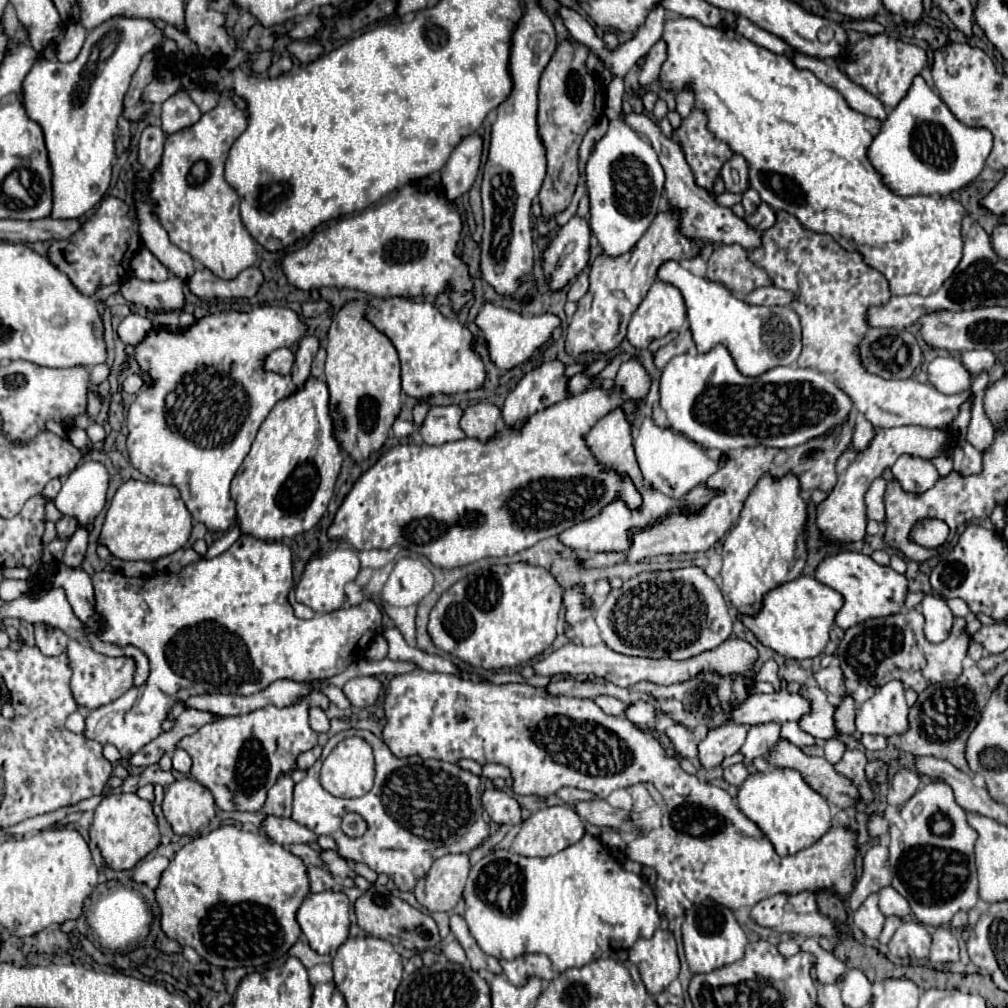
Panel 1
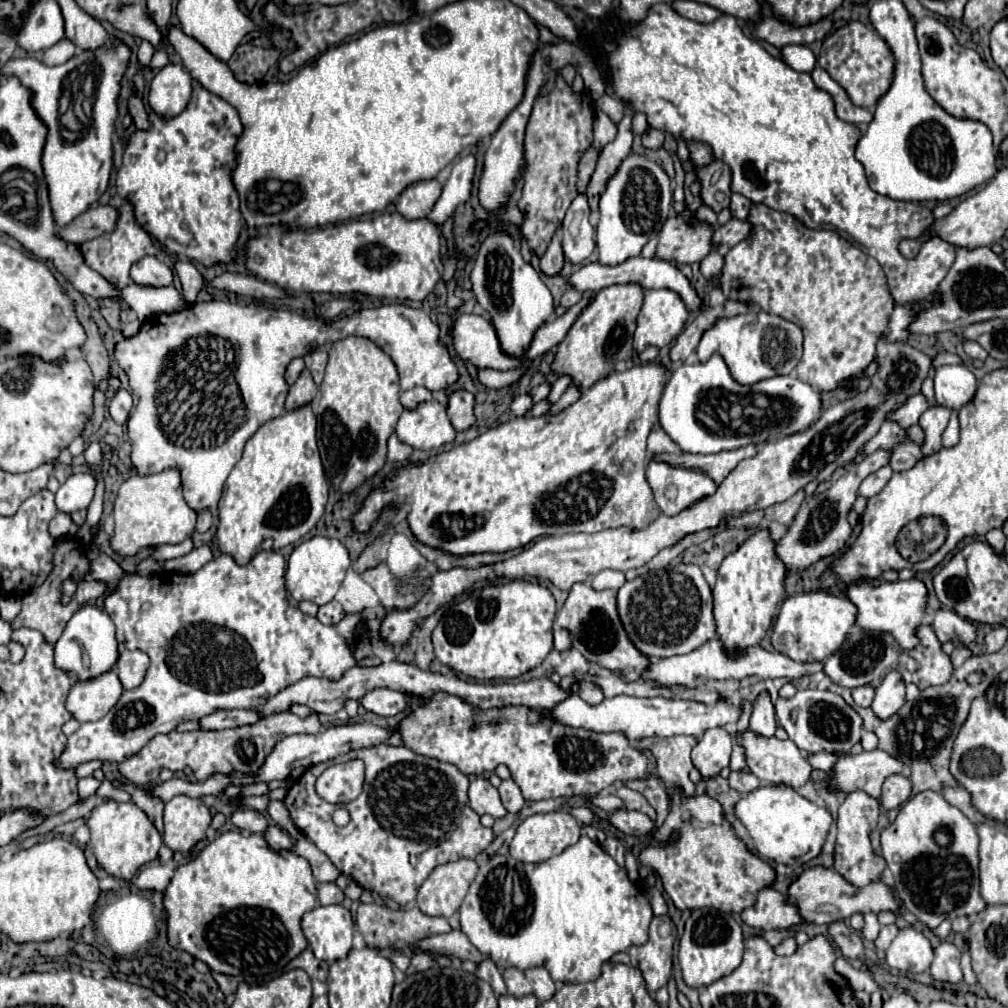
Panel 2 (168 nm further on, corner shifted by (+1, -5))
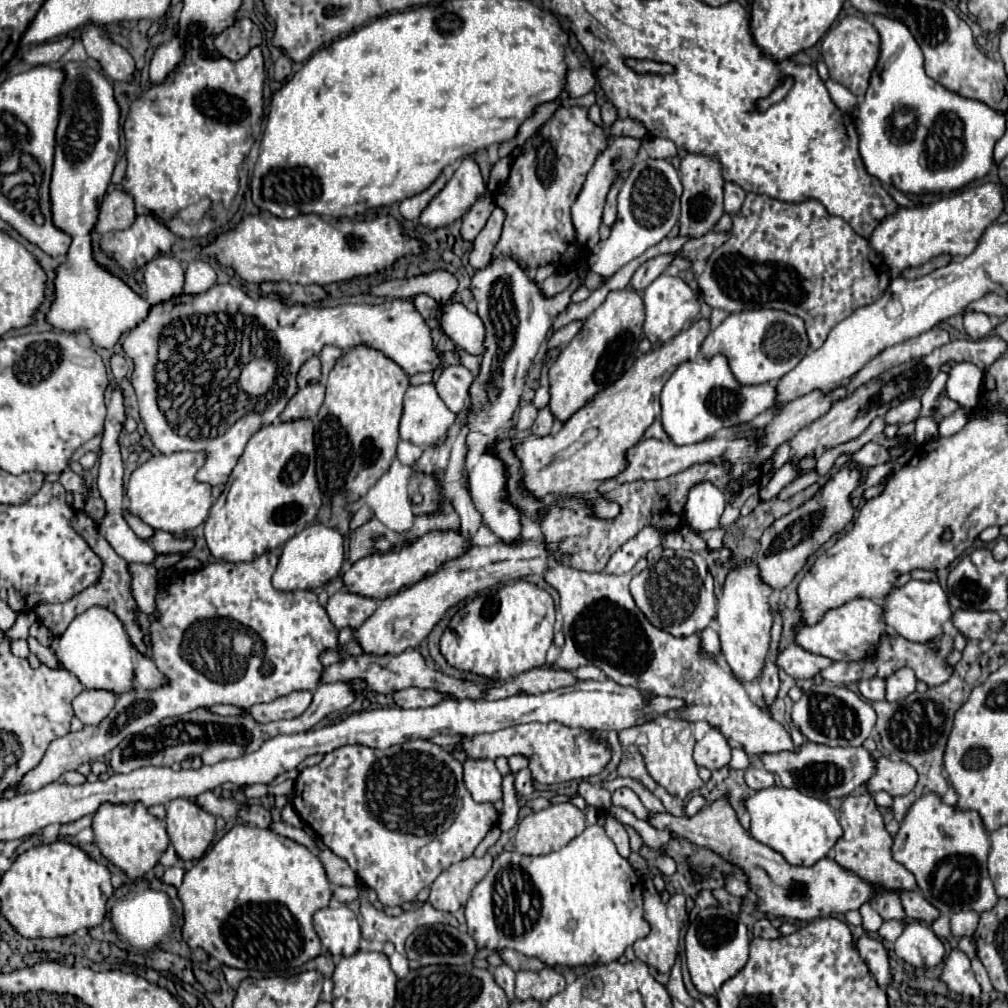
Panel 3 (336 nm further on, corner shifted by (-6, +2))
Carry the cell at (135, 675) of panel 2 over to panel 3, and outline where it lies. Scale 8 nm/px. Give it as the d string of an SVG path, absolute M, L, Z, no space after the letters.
M135 650L135 658L137 658L137 668L135 668L135 680L139 682L141 688L145 690L155 690L155 688L161 688L165 686L169 680L165 678L165 674L161 674L155 666L155 662L145 656L145 654L139 654Z

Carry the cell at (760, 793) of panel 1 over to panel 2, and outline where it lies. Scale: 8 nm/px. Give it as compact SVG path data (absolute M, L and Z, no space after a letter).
M790 785L758 787L736 803L736 817L748 829L758 855L784 865L802 865L814 859L826 839L832 815L816 803L802 797Z

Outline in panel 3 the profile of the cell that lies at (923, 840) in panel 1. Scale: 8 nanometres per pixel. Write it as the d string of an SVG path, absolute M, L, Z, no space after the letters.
M923 796L917 800L893 842L893 858L915 874L919 890L943 916L959 910L985 912L997 904L997 894L987 874L989 836L977 812L959 812L941 802L939 796Z

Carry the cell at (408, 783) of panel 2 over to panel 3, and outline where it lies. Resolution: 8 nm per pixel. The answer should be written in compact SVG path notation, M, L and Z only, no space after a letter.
M411 740L387 750L367 748L363 744L339 746L325 754L319 764L305 768L297 776L293 792L293 808L305 824L317 832L327 848L349 862L359 880L377 892L383 906L413 902L417 894L447 868L447 864L451 866L469 858L499 820L493 804L479 804L467 792L461 762L429 740Z

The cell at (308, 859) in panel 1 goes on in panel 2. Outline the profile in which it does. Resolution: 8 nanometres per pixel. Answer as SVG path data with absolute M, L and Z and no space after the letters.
M270 825L268 827L268 835L264 835L264 839L268 841L268 845L274 851L294 851L294 841L278 825Z

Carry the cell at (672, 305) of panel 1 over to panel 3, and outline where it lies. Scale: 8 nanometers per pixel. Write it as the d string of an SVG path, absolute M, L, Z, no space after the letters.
M661 274L655 278L643 292L645 302L645 326L643 332L653 346L663 344L677 336L683 328L687 328L699 314L699 298L697 294L679 278L679 276L665 276Z

